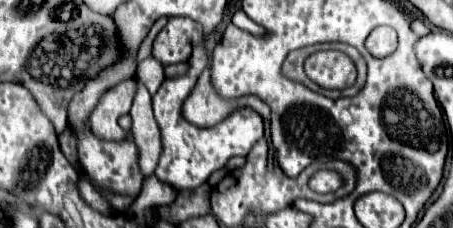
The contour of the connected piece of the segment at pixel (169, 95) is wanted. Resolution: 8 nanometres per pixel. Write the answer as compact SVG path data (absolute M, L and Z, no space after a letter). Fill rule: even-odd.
M205 42L193 48L193 54L187 64L189 64L189 70L183 76L167 78L157 90L157 94L153 96L153 114L157 124L161 126L161 144L163 144L161 158L155 168L155 176L161 182L173 186L177 192L199 188L201 184L207 182L211 172L223 168L233 156L247 156L253 144L257 144L257 140L261 140L264 136L263 118L251 108L239 108L237 112L231 112L223 122L219 122L213 128L199 128L187 122L181 114L183 102L191 94L201 72L209 66Z

